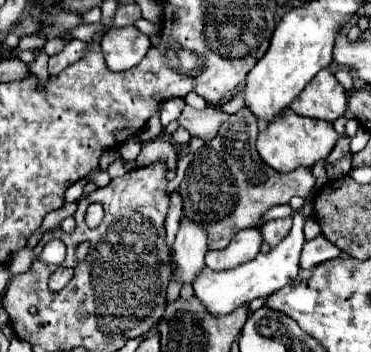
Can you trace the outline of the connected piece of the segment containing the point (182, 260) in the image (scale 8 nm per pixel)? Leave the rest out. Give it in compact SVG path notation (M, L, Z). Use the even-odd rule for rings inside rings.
M182 215L174 249L172 249L174 263L176 263L176 277L182 283L192 283L196 279L200 269L204 267L206 251L208 251L206 229L194 219Z

